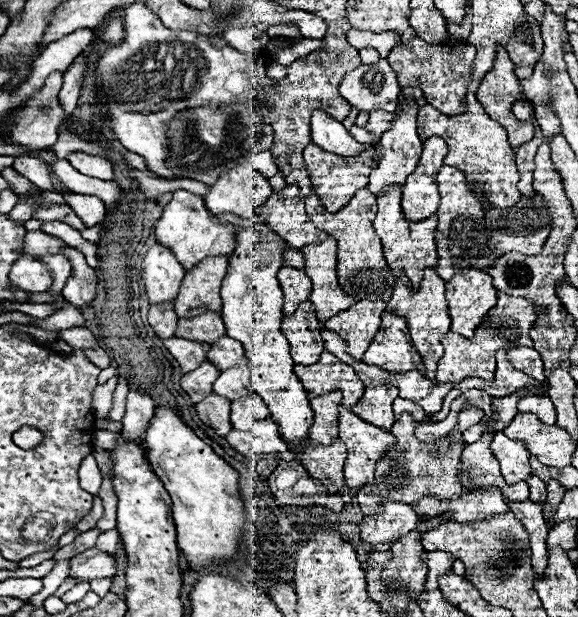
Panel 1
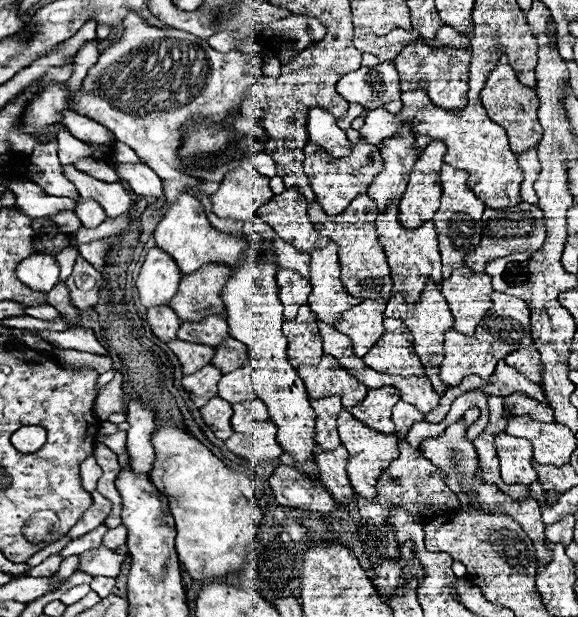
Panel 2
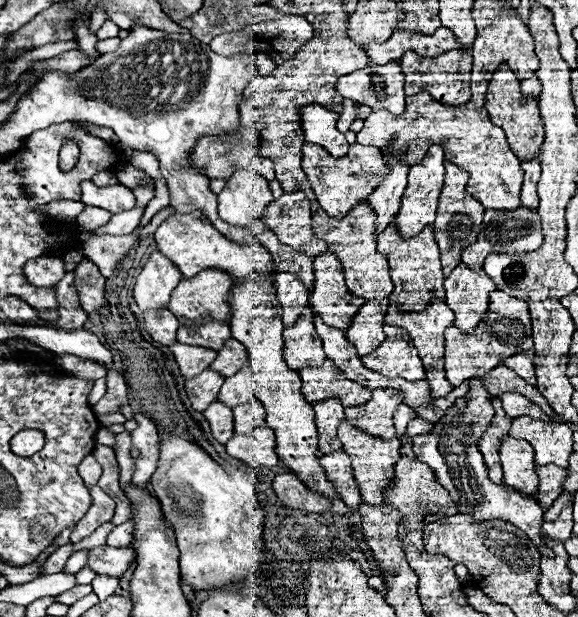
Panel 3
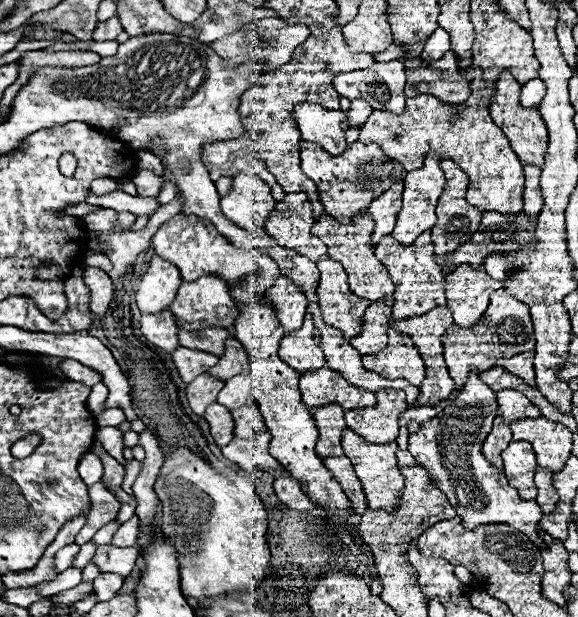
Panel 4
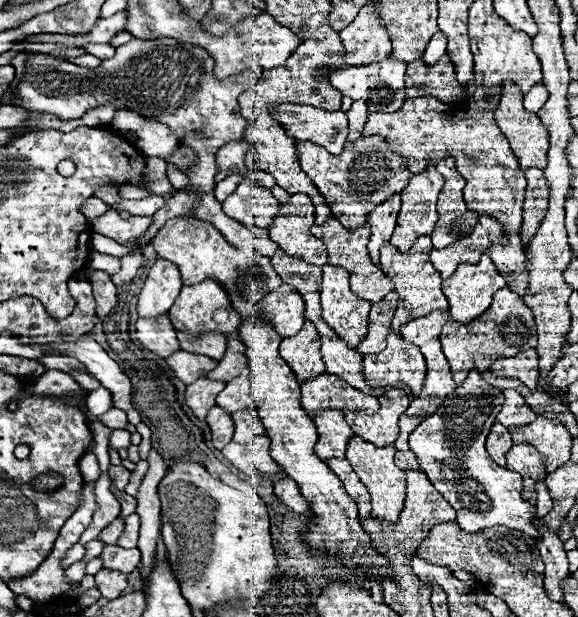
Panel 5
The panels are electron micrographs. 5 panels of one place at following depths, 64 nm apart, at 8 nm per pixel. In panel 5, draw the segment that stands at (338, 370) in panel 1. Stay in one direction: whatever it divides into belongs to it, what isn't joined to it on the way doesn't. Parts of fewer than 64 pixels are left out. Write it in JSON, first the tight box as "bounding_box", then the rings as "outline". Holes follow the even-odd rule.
{"bounding_box":[302,374,378,414],"outline":[[[320,374],[318,378],[302,384],[302,408],[308,414],[320,414],[322,410],[342,410],[342,412],[360,412],[366,410],[374,414],[378,410],[378,398],[368,396],[350,384],[346,384],[336,374]]]}

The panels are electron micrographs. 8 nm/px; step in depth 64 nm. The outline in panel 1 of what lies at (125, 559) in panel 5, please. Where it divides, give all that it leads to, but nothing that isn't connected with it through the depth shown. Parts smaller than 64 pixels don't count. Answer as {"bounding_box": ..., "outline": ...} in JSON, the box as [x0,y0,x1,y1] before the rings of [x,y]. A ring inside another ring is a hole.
{"bounding_box":[70,550,116,580],"outline":[[[86,550],[86,554],[78,554],[78,558],[70,560],[70,576],[80,580],[96,580],[96,578],[112,578],[116,574],[116,558],[102,550]]]}

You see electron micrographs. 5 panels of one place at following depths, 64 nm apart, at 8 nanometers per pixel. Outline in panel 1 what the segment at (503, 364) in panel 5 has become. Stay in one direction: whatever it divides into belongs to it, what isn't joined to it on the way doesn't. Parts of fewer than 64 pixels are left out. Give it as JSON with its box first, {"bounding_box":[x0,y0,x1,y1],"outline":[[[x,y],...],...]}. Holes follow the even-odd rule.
{"bounding_box":[506,346,546,382],"outline":[[[530,346],[510,348],[510,350],[506,350],[506,358],[508,358],[508,362],[516,370],[522,370],[530,378],[534,378],[538,382],[544,382],[546,380],[544,378],[544,364],[540,360],[540,354],[534,348],[530,348]]]}

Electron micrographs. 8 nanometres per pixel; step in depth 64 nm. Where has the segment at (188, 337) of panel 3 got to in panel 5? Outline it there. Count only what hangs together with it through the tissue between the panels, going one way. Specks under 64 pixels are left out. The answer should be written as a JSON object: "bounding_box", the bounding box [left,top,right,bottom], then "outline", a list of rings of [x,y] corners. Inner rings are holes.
{"bounding_box":[176,332,226,360],"outline":[[[178,332],[176,336],[180,342],[180,350],[184,350],[184,352],[206,354],[212,360],[220,360],[224,356],[224,350],[226,350],[226,336],[224,334],[208,332],[208,334],[192,336],[186,332]]]}

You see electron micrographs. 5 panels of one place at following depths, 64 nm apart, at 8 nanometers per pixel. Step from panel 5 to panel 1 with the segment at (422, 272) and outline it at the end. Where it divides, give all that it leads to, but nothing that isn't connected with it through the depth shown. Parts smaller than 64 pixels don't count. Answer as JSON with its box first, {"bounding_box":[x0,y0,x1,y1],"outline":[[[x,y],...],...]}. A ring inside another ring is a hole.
{"bounding_box":[374,186,438,290],"outline":[[[394,186],[384,196],[378,198],[378,216],[374,220],[374,228],[376,228],[376,234],[380,236],[386,262],[388,262],[390,270],[396,272],[394,276],[400,278],[400,274],[404,274],[408,278],[410,286],[416,290],[422,280],[424,268],[438,266],[438,254],[436,254],[436,244],[434,244],[434,232],[436,232],[438,220],[434,216],[430,216],[416,224],[408,222],[400,208],[400,196],[402,196],[400,186]]]}

